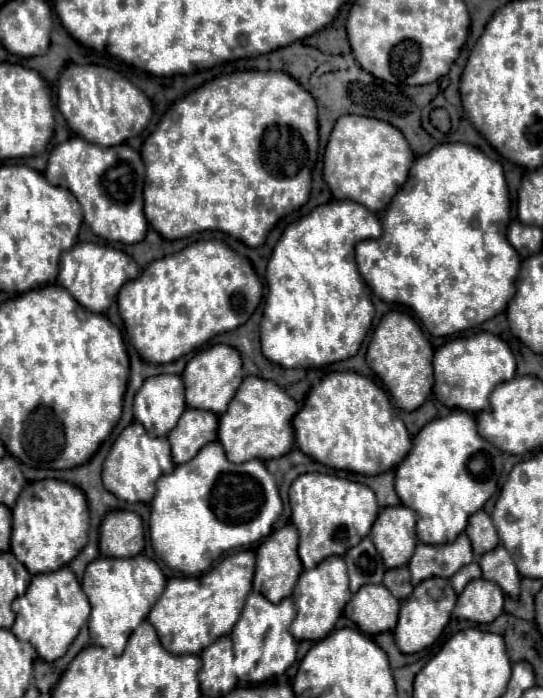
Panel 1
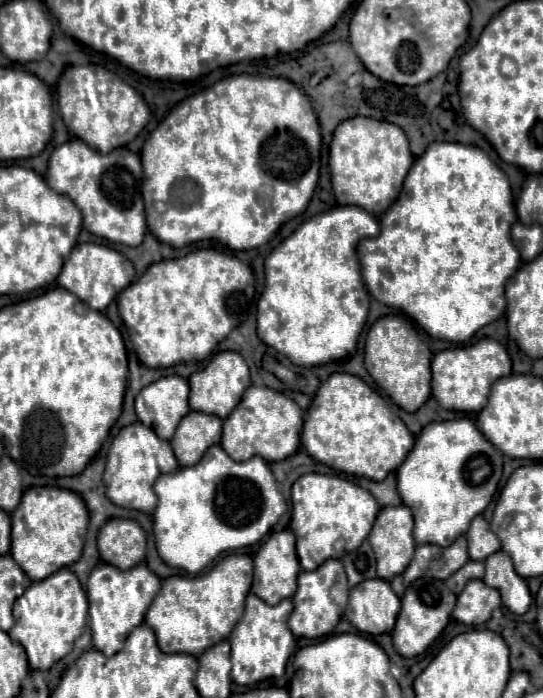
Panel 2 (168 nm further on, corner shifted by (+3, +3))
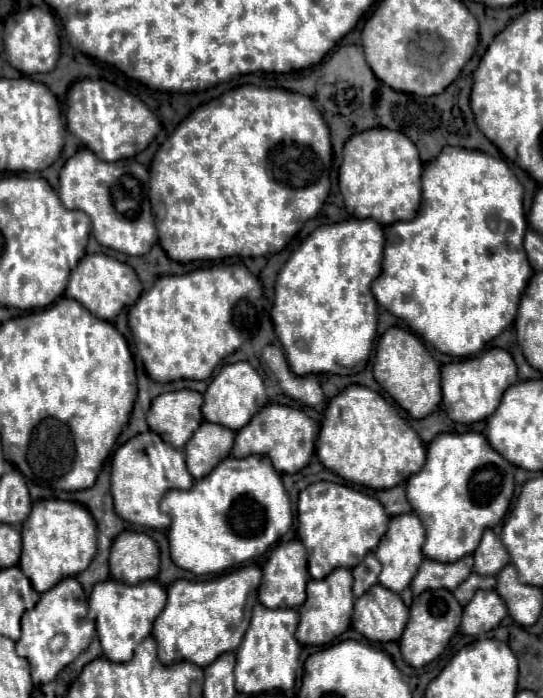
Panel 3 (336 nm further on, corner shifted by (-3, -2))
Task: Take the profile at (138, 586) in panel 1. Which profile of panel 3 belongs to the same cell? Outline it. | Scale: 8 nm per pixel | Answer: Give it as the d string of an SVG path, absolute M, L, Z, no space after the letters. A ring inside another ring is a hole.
M107 579L95 585L89 597L89 615L97 623L97 637L101 641L103 653L109 661L125 663L133 657L135 647L151 635L151 625L167 603L165 587L159 581L141 581L139 585L123 585L121 581Z

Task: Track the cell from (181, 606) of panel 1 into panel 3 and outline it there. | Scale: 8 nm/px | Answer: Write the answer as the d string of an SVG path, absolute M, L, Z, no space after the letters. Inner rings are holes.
M245 565L239 569L227 571L215 579L207 579L207 581L179 579L173 585L169 585L167 587L167 595L169 595L167 605L165 605L163 613L155 619L155 625L153 625L153 637L157 641L159 661L163 665L169 665L173 661L191 661L199 667L207 667L221 653L235 651L251 621L251 609L257 603L259 581L261 581L261 567Z

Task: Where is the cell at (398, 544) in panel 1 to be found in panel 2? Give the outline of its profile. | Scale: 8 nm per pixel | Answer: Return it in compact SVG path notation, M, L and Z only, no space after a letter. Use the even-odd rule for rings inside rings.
M405 504L381 508L369 544L377 556L377 576L391 582L397 574L403 574L415 552L413 540L413 514Z

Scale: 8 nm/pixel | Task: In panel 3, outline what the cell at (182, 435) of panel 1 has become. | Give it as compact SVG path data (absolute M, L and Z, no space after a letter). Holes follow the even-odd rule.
M203 421L185 445L185 461L193 479L205 477L223 457L229 455L235 433L223 425Z

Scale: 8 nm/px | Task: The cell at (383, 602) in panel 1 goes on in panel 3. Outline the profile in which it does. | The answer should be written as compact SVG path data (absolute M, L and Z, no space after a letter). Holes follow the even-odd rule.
M373 585L363 597L355 601L351 625L369 641L387 643L399 641L407 617L409 609L397 593L383 589L383 585Z

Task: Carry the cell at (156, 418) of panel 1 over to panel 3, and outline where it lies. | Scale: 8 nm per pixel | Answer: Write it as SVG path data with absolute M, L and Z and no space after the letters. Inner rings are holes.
M191 389L161 393L151 401L147 411L149 429L181 449L203 421L201 405L203 395Z

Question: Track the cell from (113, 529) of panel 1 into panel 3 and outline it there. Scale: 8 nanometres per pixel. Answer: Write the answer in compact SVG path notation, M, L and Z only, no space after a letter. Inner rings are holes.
M123 531L113 541L109 565L111 577L127 585L155 579L159 573L159 547L145 533Z

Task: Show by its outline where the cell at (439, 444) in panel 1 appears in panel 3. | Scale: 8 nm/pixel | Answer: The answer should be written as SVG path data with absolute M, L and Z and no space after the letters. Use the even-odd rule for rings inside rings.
M441 433L427 445L427 461L423 469L407 479L407 499L425 527L423 555L435 557L435 561L459 561L467 553L473 553L479 545L479 537L487 527L495 527L509 509L513 497L513 473L515 467L503 459L481 433Z

